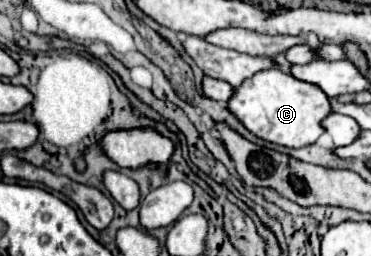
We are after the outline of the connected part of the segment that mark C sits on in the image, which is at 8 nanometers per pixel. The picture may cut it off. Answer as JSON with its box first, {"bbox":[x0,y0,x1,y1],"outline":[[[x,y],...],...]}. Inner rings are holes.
{"bbox":[228,68,332,148],"outline":[[[268,68],[236,88],[228,110],[232,110],[254,136],[288,148],[302,148],[314,144],[324,134],[322,120],[332,112],[332,106],[328,96],[316,84],[298,80],[282,70]]]}

